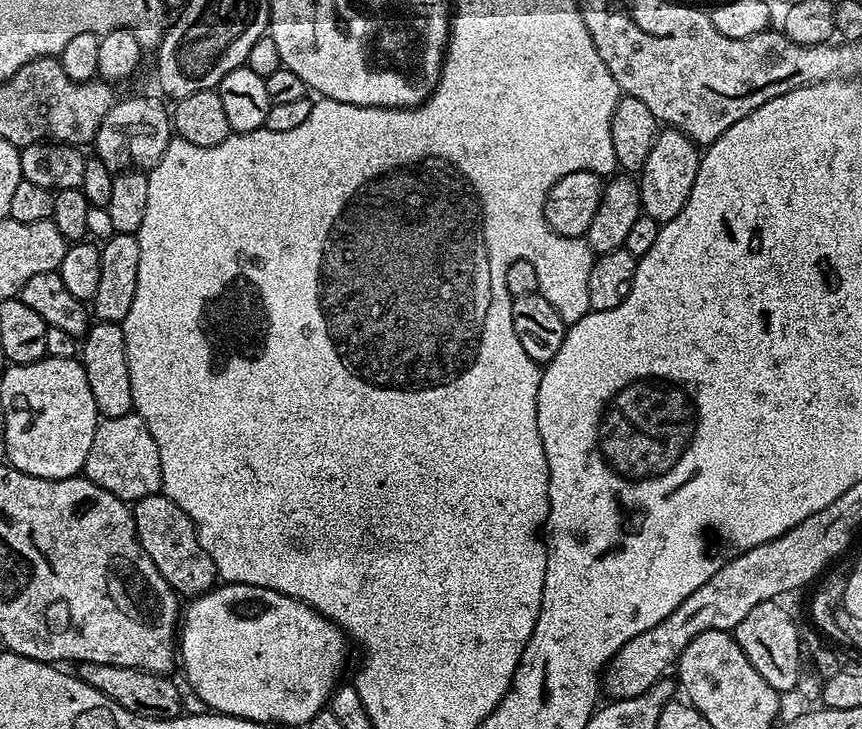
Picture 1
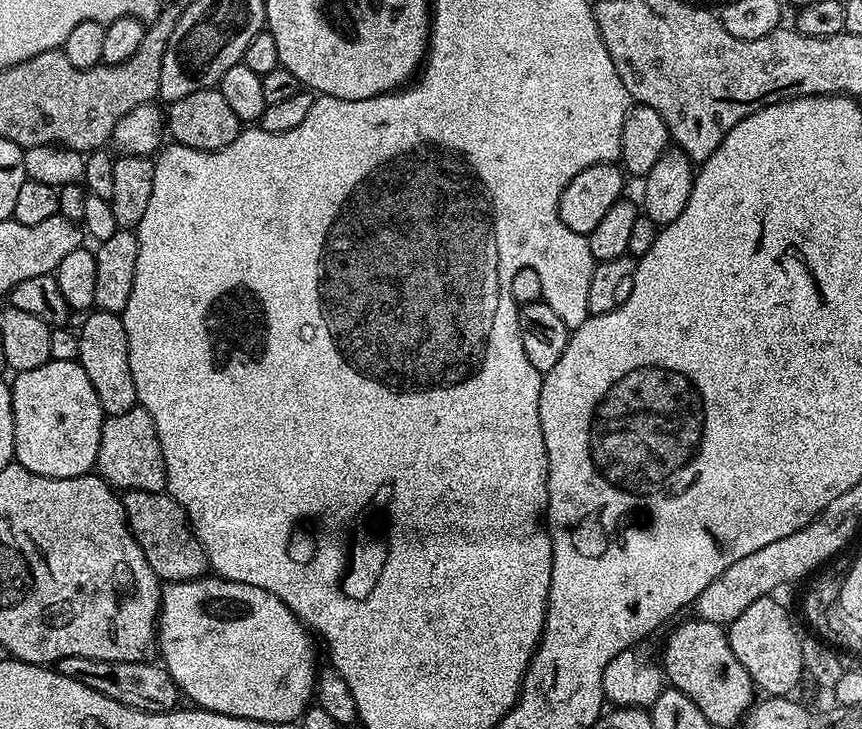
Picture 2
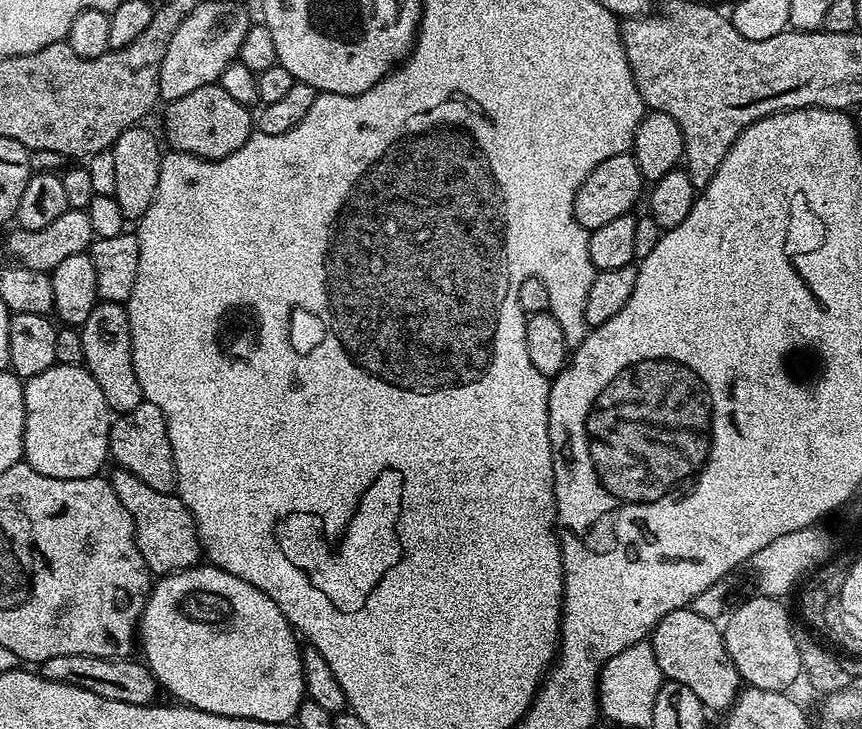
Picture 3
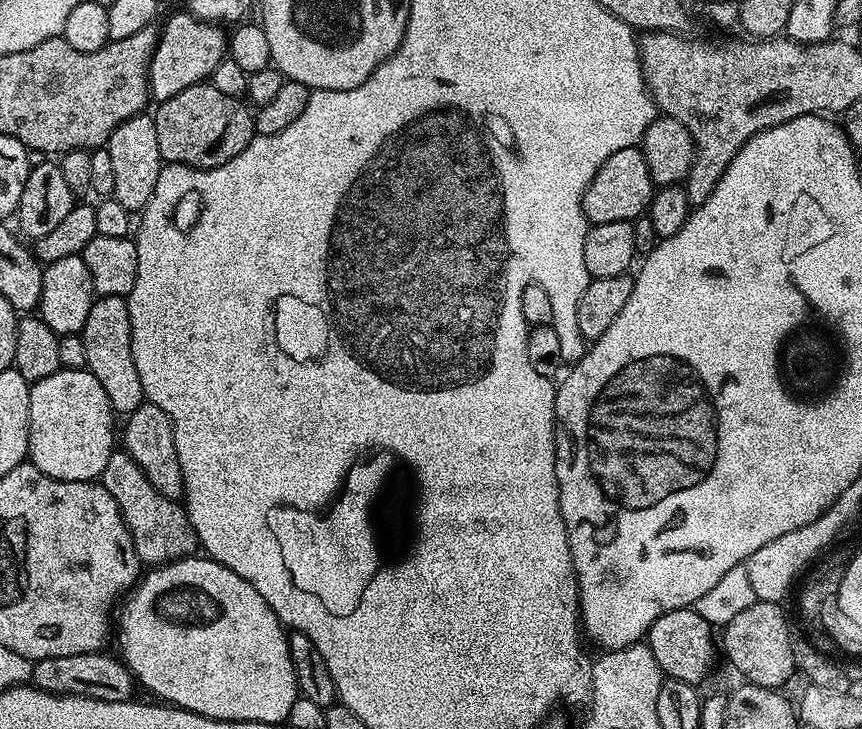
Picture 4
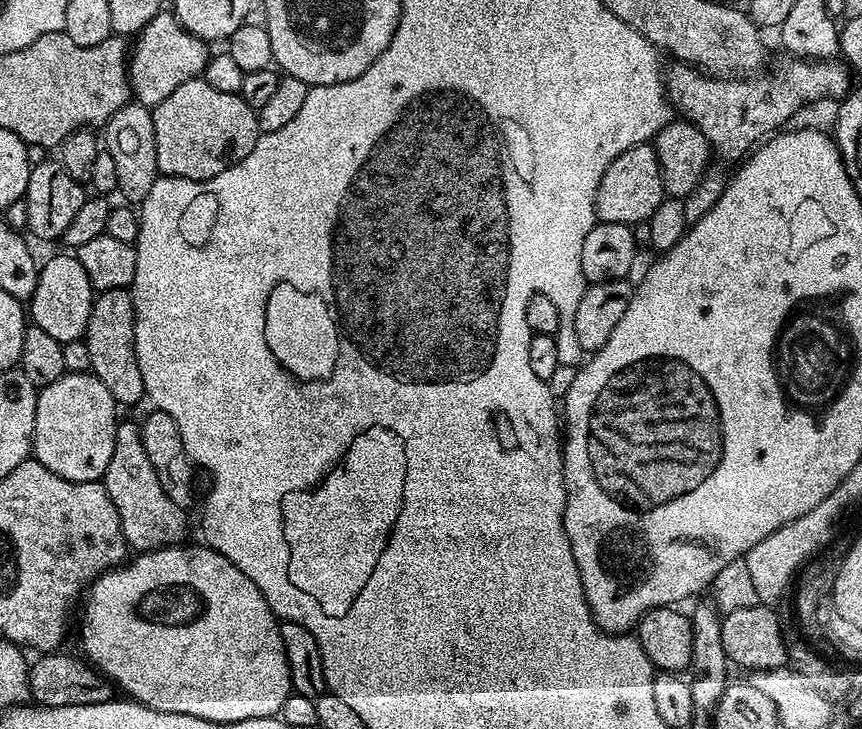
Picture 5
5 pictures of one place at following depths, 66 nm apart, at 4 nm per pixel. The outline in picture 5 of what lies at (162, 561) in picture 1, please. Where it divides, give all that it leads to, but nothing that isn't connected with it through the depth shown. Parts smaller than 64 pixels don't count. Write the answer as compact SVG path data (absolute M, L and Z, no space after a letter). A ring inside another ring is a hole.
M121 419L117 423L114 454L110 454L110 466L106 466L102 483L106 494L110 494L110 502L114 502L114 510L118 510L122 534L129 549L137 553L153 552L159 548L173 548L175 544L183 544L189 539L189 513L170 502L162 482L158 482L154 462L150 462L146 446L142 446L137 421Z

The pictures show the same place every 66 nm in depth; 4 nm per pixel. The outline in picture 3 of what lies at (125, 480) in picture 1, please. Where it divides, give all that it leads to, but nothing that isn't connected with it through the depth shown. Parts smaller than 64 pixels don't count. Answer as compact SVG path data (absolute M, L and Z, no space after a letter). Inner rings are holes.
M150 403L134 406L134 410L117 415L112 421L108 455L116 468L125 468L134 478L146 482L150 490L175 493L176 467L170 446L170 434L164 412Z

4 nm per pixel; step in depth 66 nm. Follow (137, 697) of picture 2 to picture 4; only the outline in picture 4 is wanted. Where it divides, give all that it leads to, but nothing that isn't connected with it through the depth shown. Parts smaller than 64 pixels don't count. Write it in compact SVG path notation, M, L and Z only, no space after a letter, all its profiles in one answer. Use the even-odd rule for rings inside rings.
M107 651L66 654L58 658L42 658L32 665L31 683L59 696L85 696L102 702L129 702L138 692L138 681L121 659L107 656Z

